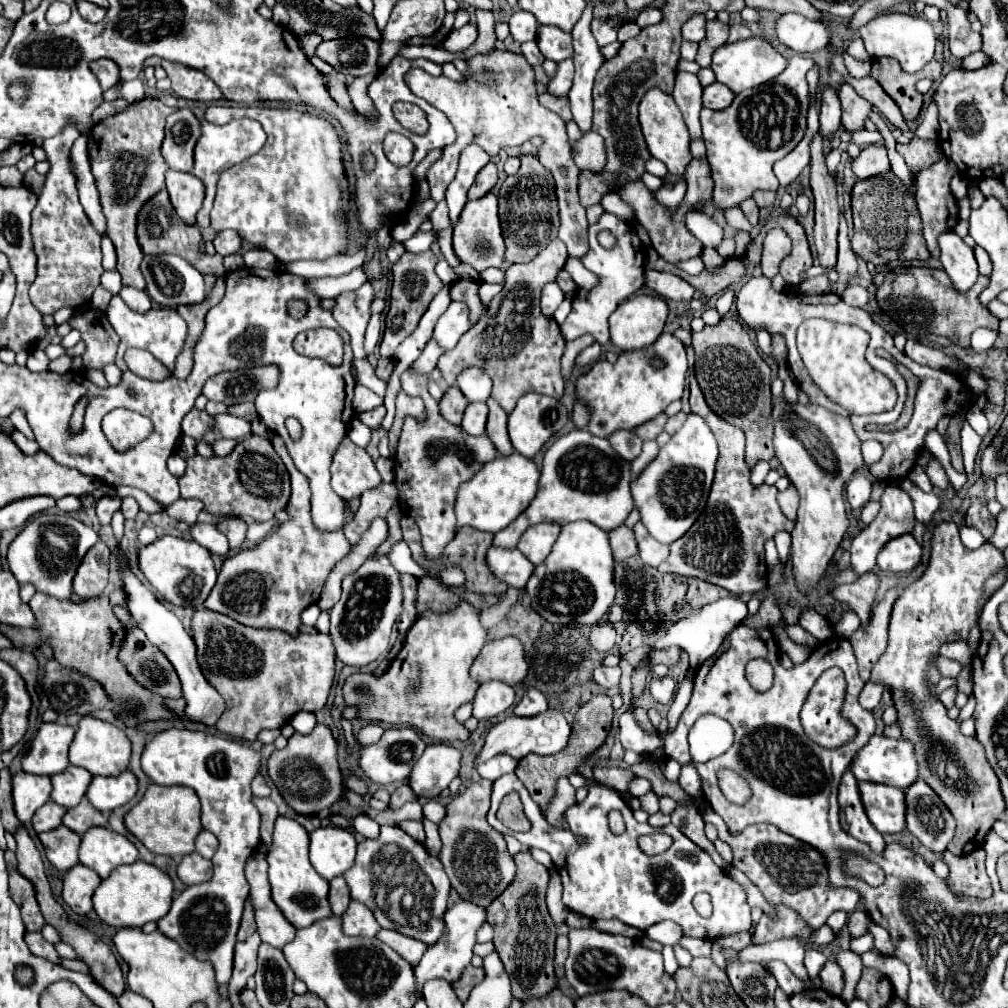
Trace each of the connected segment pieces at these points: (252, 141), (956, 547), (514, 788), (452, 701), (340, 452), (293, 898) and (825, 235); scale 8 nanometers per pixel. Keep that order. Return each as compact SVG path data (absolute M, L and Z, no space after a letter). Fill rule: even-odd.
M242 118L242 120L232 120L230 124L224 124L224 126L216 126L216 124L210 124L206 120L202 122L202 136L200 136L196 150L194 150L194 170L192 170L206 186L206 200L198 212L198 226L200 228L210 226L208 214L212 210L212 202L214 202L214 194L216 194L216 182L220 178L220 172L236 166L238 162L242 162L248 156L252 156L254 152L258 152L264 146L264 142L266 142L266 132L262 130L260 122L256 122L256 120Z
M954 522L938 524L932 538L930 566L924 576L904 588L894 602L888 628L888 648L872 670L872 682L884 682L892 692L898 720L902 724L902 736L916 746L920 778L942 798L956 818L956 836L948 846L956 856L982 848L996 816L1004 812L1004 798L1000 794L998 778L988 766L982 744L976 736L964 736L960 732L960 724L946 716L942 702L928 694L926 678L932 684L940 680L930 656L936 654L942 644L968 640L970 628L976 626L984 580L1004 564L1002 552L994 546L984 544L978 550L968 550L960 542L958 526Z
M504 774L502 778L494 782L488 824L502 834L514 836L518 842L522 842L528 848L540 848L548 852L552 856L554 866L558 868L562 876L564 904L572 912L578 912L586 918L592 918L592 920L616 918L640 930L656 922L662 922L662 920L672 920L682 928L684 936L704 938L704 940L716 940L716 938L722 938L724 934L744 932L744 930L750 930L752 926L746 892L736 880L728 878L728 874L724 874L724 870L720 870L714 864L714 860L702 848L698 848L692 840L688 840L674 824L668 824L664 828L652 828L650 824L638 824L632 816L632 810L622 800L622 796L604 784L596 782L588 786L588 798L582 804L574 804L568 810L570 828L558 830L546 822L538 804L530 798L526 786L518 780L518 776ZM510 792L520 794L524 812L528 820L532 822L532 830L526 834L508 830L496 818L502 798ZM612 808L618 808L626 822L626 832L620 836L614 836L608 832L606 814ZM650 832L666 832L668 836L672 836L674 844L660 856L646 856L638 848L636 840L638 836L650 834ZM578 838L584 838L584 842L578 842ZM690 856L694 856L696 862L692 862ZM698 892L708 892L712 896L712 916L710 918L702 918L692 906L692 898Z
M460 600L456 608L446 610L446 612L426 610L410 628L406 636L406 644L402 646L398 656L392 660L392 664L386 668L386 672L382 676L352 674L344 684L344 700L348 706L358 706L360 716L370 722L388 722L400 728L410 726L440 742L456 742L456 740L464 742L470 736L470 732L454 718L454 712L464 702L472 702L472 698L476 696L476 690L480 684L468 676L468 670L486 642L488 642L488 632L480 624L480 612L470 602ZM358 688L368 688L374 694L372 700L366 702L364 694L360 694Z
M348 436L336 446L330 472L334 492L346 502L350 502L352 498L360 498L364 490L376 488L382 482L368 452L356 446Z
M278 816L274 824L274 842L268 852L268 876L272 886L272 900L282 910L286 920L296 928L306 928L316 920L332 916L328 902L328 882L314 870L308 860L308 832L292 818ZM304 898L314 898L314 906L306 908Z
M820 134L810 142L810 188L814 194L814 244L822 266L836 266L836 234L838 234L838 204L836 184L828 176L822 152Z

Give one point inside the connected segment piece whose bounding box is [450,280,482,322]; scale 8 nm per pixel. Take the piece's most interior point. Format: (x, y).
(466, 291)

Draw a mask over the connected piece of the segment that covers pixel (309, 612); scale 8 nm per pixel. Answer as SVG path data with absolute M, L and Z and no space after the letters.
M312 604L312 606L308 606L304 612L302 612L302 624L304 626L314 626L316 624L316 620L318 620L318 616L320 616L320 608L316 606L316 604Z

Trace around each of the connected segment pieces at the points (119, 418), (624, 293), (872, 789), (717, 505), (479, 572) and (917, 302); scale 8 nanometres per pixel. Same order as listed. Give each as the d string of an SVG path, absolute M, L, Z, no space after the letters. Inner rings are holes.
M116 408L102 420L102 430L116 450L126 450L146 439L153 430L149 418L138 412Z
M604 212L600 216L600 220L596 224L590 226L590 234L588 234L588 252L580 258L580 262L598 276L598 286L594 290L584 291L582 288L576 290L574 300L572 300L572 312L568 314L568 318L560 326L565 341L576 339L576 336L582 334L592 334L600 344L606 344L610 340L608 334L608 318L612 314L620 302L640 290L640 286L644 284L644 258L642 258L642 244L634 232L634 228L630 228L630 224L626 224L626 220ZM602 230L608 230L616 236L616 244L614 248L606 250L598 244L598 234ZM634 244L636 244L636 260L634 260Z
M860 782L860 794L870 822L880 834L896 834L906 830L904 790L886 784Z
M692 346L686 347L686 354L690 381L689 404L692 406L692 412L700 414L714 432L720 446L720 458L704 512L684 536L680 536L676 542L670 544L670 556L658 566L658 570L682 574L682 576L694 576L710 584L722 586L734 594L760 594L768 586L764 542L780 530L792 532L794 522L790 522L782 514L776 502L776 494L778 494L776 486L768 486L768 484L754 486L750 482L750 468L744 460L744 432L724 422L708 408L695 378L695 352Z
M462 526L454 540L444 548L440 564L458 562L466 572L466 588L476 594L502 594L506 584L500 582L486 568L486 550L492 544L494 534L472 530L472 526Z
M906 268L906 276L900 278L892 272L884 276L884 282L876 288L876 302L884 314L888 314L902 330L922 336L936 334L948 338L952 344L970 348L970 334L976 328L998 330L998 318L994 318L986 306L980 306L980 292L988 286L988 278L980 276L978 282L964 294L952 288L952 282L944 270L938 268Z

